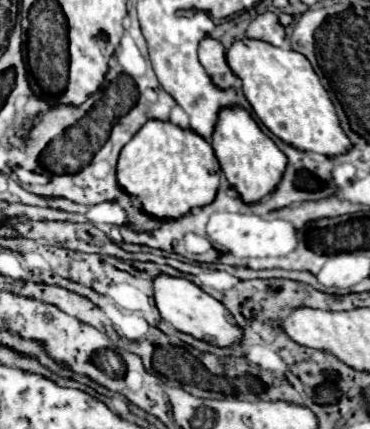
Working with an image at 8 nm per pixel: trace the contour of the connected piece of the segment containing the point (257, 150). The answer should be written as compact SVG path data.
M222 107L218 113L218 121L212 135L212 147L216 153L216 159L222 167L222 173L226 175L228 183L232 183L242 197L244 203L256 203L270 191L274 191L276 183L280 181L284 169L286 169L286 155L276 147L276 143L258 127L258 123L252 119L252 115L238 107Z

